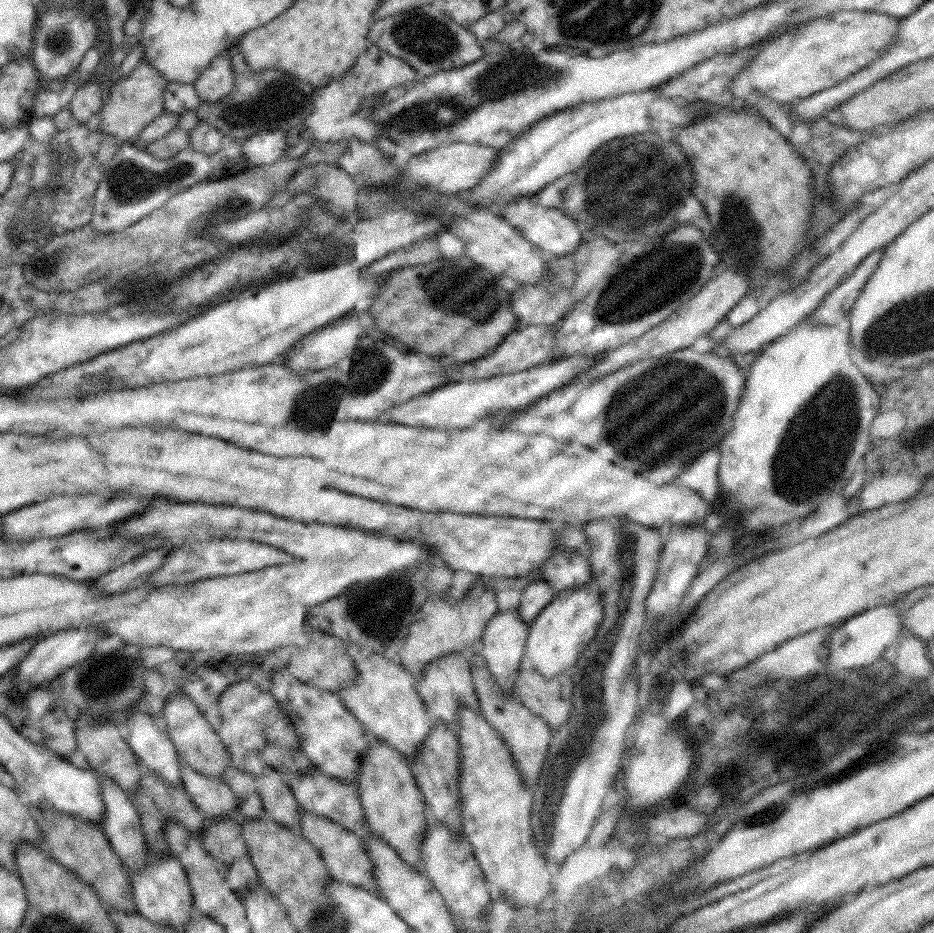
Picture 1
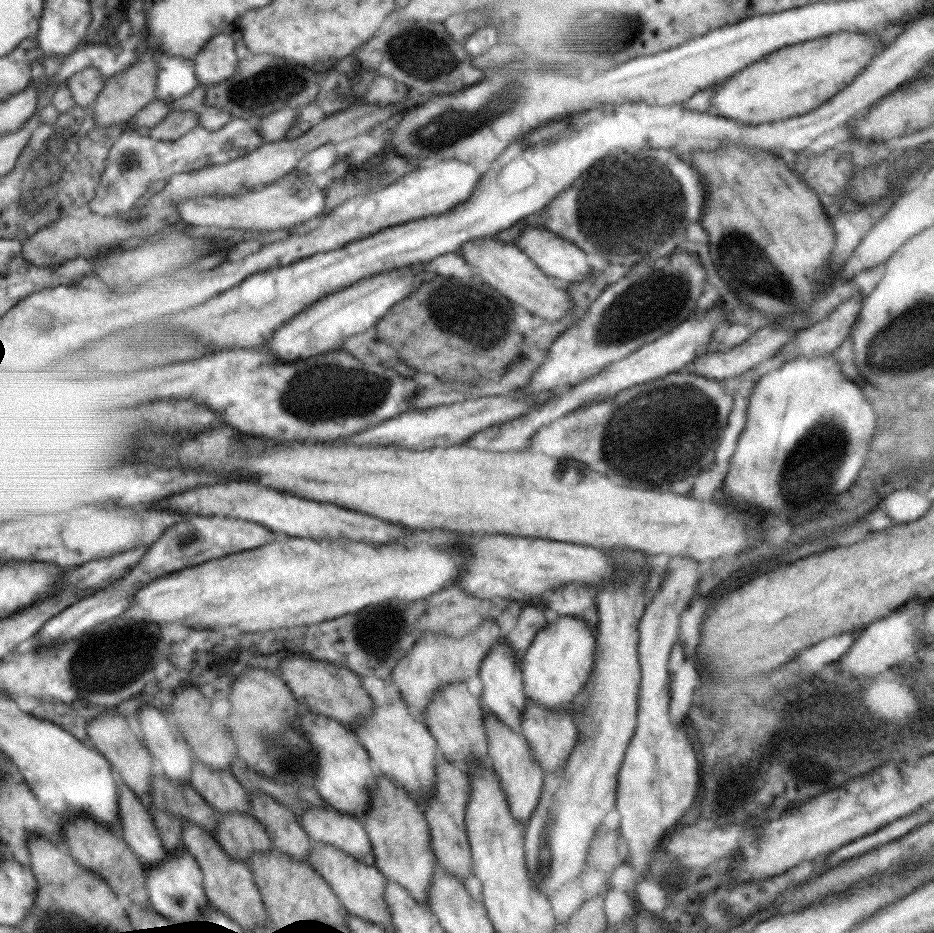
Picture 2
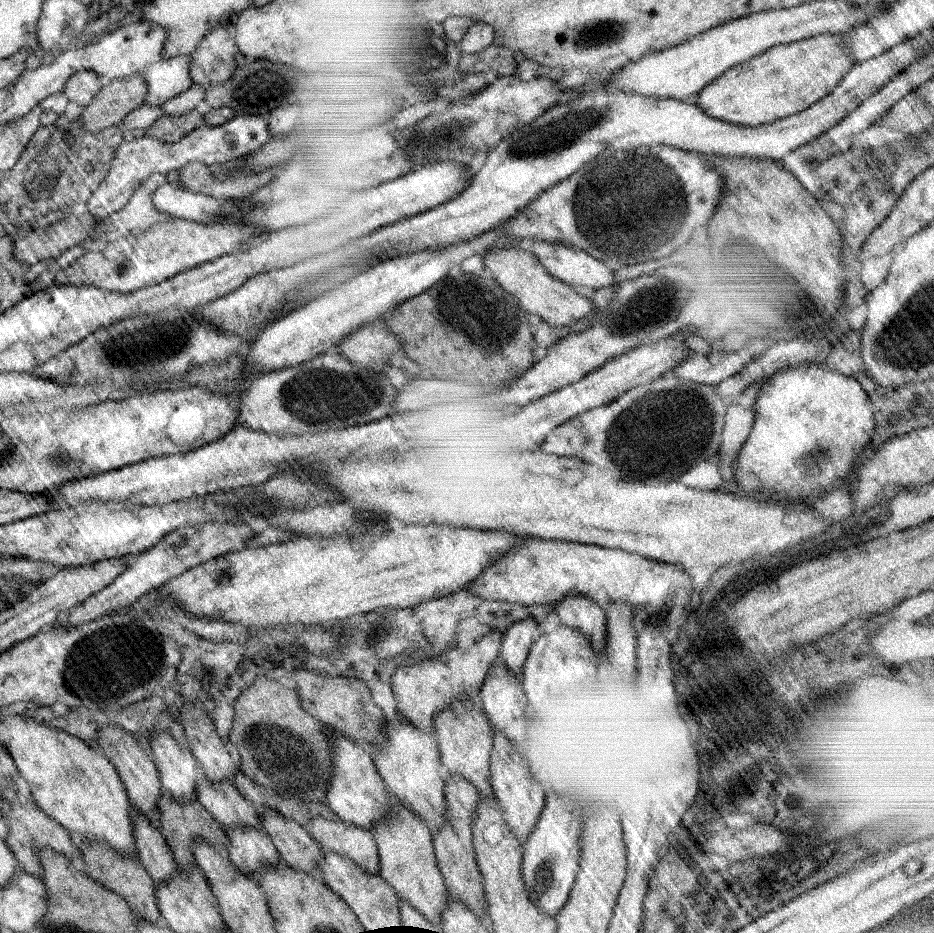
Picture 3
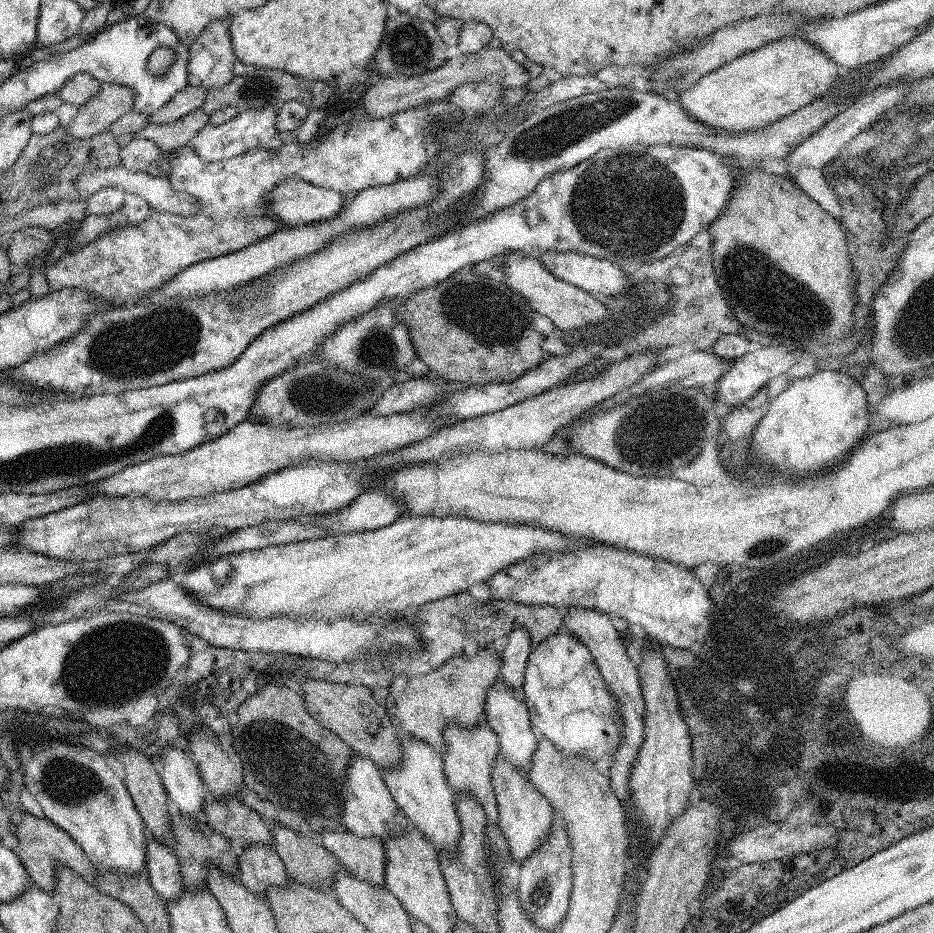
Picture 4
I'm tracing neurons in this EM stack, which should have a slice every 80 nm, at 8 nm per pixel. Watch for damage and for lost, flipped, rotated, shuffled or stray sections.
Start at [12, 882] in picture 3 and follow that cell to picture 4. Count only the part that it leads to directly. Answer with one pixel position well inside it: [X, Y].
[31, 918]

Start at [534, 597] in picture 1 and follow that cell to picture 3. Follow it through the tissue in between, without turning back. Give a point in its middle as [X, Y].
[516, 642]

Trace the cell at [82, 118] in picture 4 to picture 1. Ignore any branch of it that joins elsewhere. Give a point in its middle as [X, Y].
[136, 101]

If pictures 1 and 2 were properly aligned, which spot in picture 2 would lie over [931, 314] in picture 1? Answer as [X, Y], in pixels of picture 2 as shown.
[928, 333]

